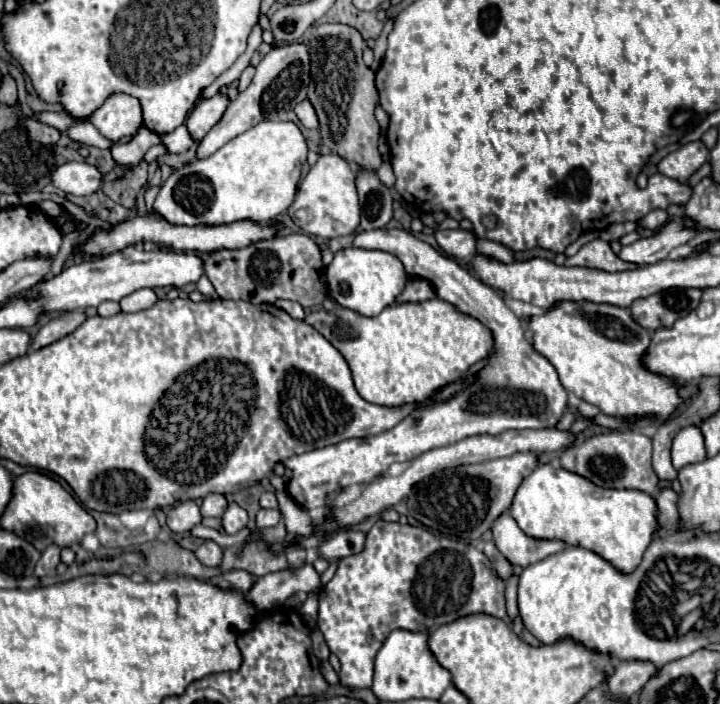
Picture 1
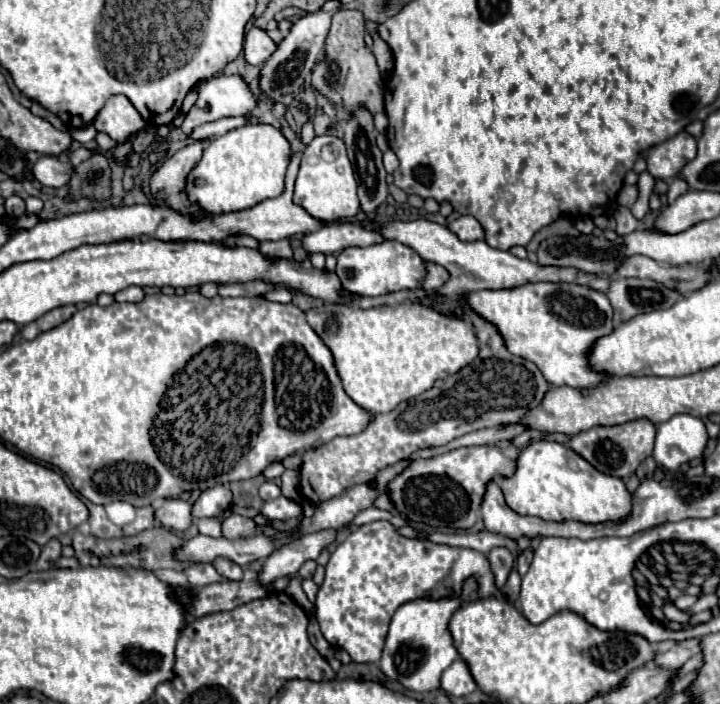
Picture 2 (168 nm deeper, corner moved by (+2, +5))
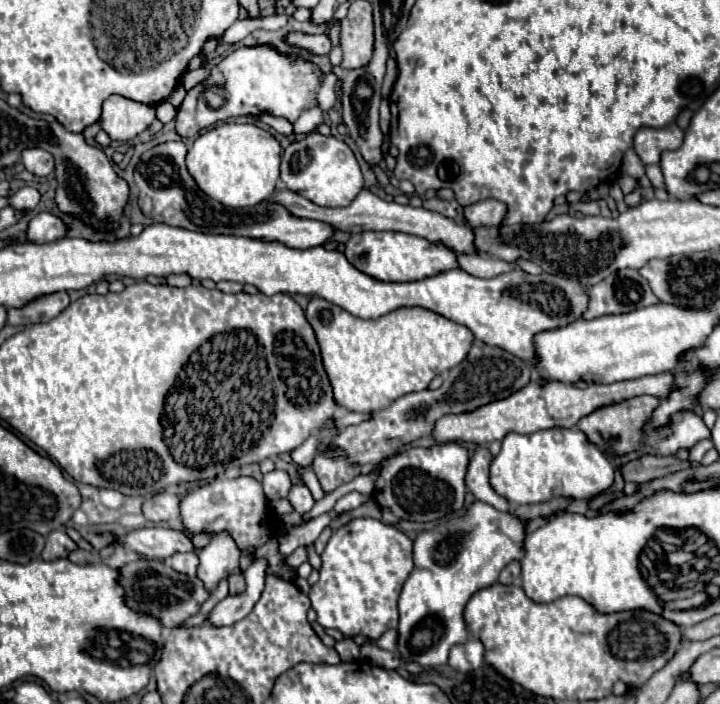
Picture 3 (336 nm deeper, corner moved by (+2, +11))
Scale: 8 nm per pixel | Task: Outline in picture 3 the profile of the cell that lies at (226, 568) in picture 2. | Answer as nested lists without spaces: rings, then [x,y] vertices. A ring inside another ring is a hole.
[[[231,573],[231,575],[227,577],[227,581],[229,581],[229,593],[231,593],[231,595],[233,595],[233,593],[241,593],[241,591],[245,589],[243,573]]]

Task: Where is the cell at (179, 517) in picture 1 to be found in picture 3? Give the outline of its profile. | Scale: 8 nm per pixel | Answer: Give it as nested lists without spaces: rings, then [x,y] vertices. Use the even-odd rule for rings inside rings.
[[[163,491],[145,501],[143,515],[151,523],[163,523],[171,521],[171,529],[185,532],[182,525],[179,509],[179,497],[175,493]]]

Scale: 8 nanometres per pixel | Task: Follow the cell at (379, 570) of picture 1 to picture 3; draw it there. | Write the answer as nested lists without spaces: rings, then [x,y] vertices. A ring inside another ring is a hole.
[[[353,519],[331,535],[321,559],[321,577],[309,591],[311,607],[317,611],[319,625],[325,629],[337,629],[347,637],[363,635],[371,641],[377,641],[385,631],[397,627],[397,599],[405,579],[413,571],[413,541],[403,531],[377,519]]]

